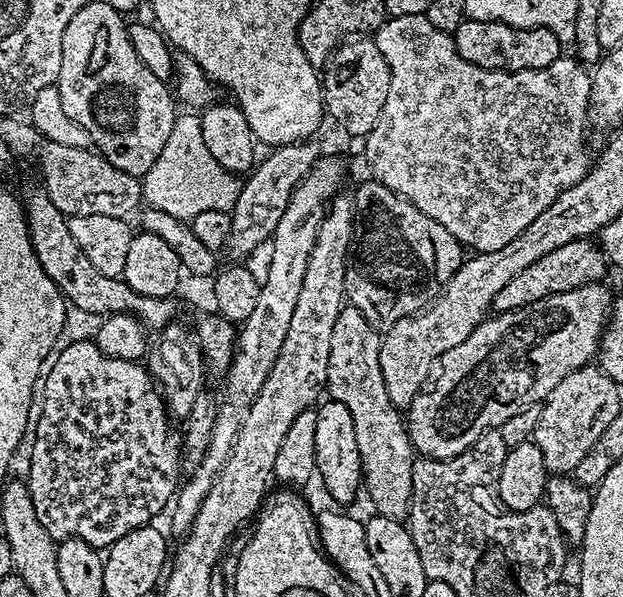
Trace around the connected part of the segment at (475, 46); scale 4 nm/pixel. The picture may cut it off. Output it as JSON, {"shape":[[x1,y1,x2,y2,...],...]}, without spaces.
{"shape":[[464,19,458,30,451,33,458,54,474,66,489,68,495,72,521,72,522,70,542,70,550,62,560,59,562,46,554,34,545,28,511,28,501,20]]}

